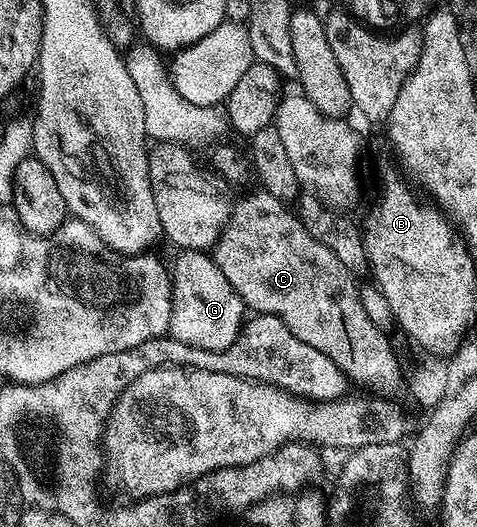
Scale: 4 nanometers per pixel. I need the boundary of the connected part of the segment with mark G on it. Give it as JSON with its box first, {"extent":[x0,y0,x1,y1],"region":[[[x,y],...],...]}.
{"extent":[171,249,247,351],"region":[[[187,249],[176,254],[177,270],[171,273],[175,290],[171,302],[172,336],[184,345],[201,350],[226,351],[242,334],[247,321],[247,306],[241,296],[227,283],[227,275],[208,252]]]}

